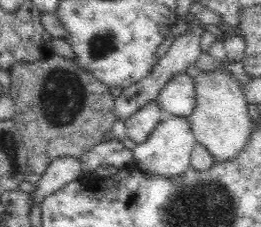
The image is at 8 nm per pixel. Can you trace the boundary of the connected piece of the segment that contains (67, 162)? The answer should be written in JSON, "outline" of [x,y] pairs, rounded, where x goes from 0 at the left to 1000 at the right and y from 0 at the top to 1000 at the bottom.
{"outline":[[[245,683],[207,700],[172,744],[142,811],[142,833],[119,846],[119,903],[157,899],[176,859],[222,841],[245,811],[310,784],[303,692]]]}

